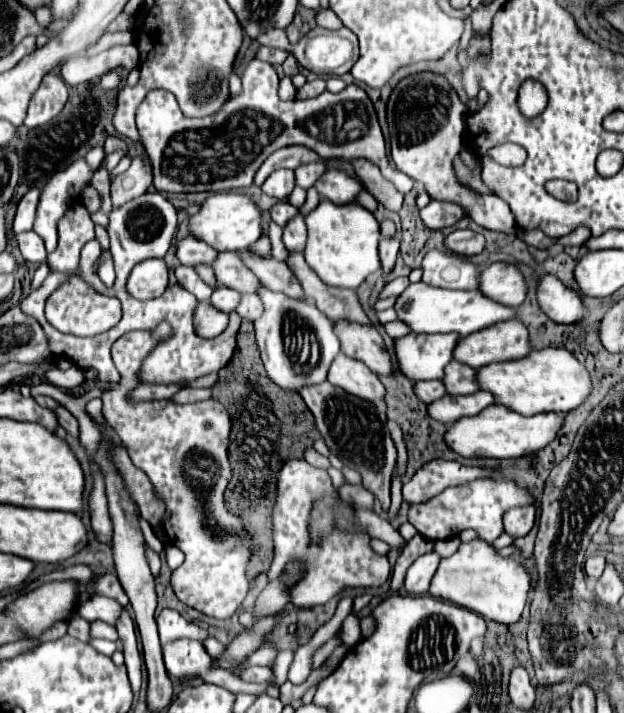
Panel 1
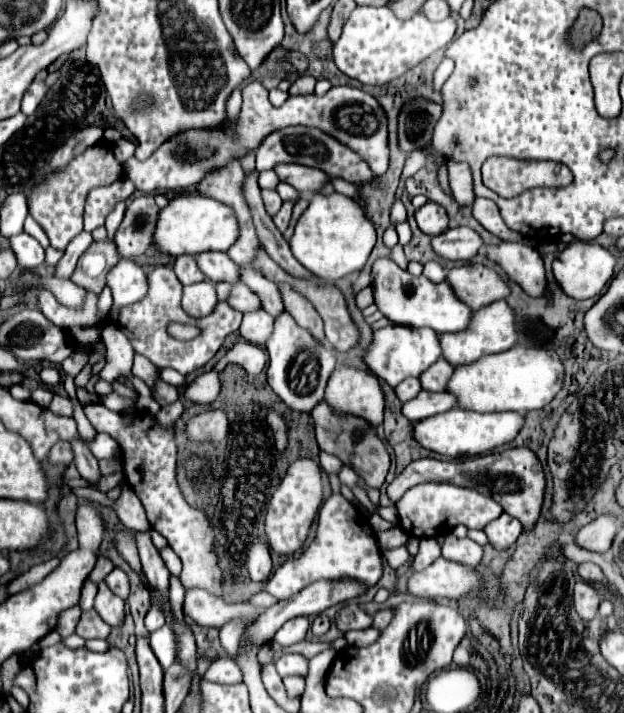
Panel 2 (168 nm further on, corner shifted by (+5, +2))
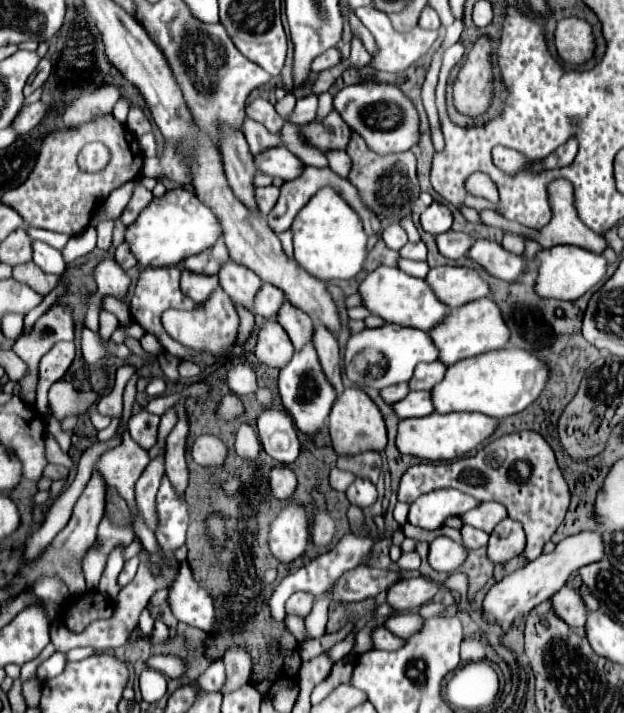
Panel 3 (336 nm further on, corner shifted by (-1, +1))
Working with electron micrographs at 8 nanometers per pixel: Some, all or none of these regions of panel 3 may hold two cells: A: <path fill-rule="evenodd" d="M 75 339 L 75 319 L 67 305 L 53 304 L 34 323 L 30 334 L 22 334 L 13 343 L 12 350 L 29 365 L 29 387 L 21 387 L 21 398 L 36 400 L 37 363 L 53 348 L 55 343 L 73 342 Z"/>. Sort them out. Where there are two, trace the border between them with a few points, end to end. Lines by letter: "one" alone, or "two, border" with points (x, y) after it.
A: one

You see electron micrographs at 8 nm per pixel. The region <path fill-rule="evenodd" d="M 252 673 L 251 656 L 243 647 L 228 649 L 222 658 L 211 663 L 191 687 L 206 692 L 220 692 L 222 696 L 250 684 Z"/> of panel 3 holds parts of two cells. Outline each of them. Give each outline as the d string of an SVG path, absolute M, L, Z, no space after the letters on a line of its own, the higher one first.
M234 646L228 649L222 660L226 669L226 680L220 694L228 694L237 691L243 685L250 684L252 673L251 656L243 647Z
M222 658L211 663L204 673L201 673L191 687L198 690L206 690L206 692L220 692L226 680L226 669Z

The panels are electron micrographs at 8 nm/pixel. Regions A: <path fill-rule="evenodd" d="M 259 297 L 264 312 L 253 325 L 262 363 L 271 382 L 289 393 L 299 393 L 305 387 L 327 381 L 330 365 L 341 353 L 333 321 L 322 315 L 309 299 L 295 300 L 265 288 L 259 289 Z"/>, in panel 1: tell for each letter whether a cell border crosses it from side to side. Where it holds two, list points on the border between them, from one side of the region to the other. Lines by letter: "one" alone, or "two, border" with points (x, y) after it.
A: one

